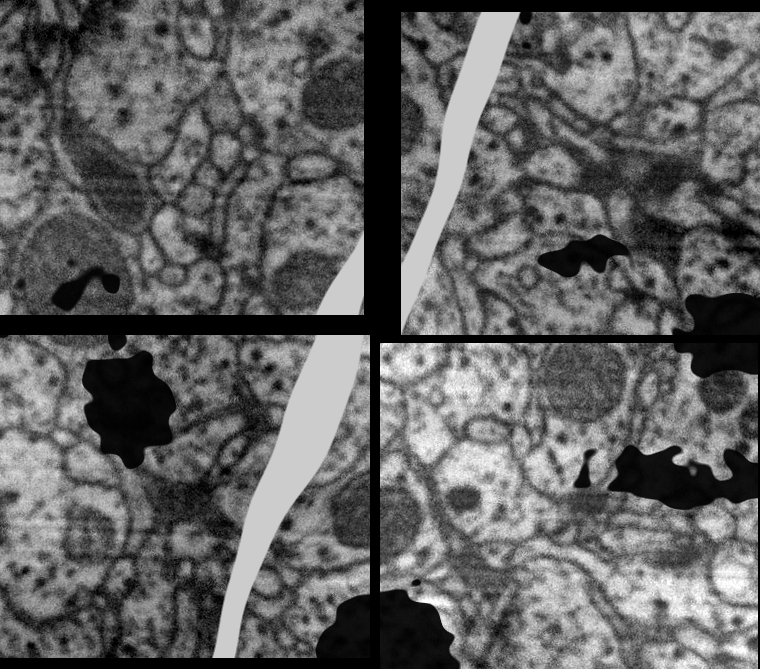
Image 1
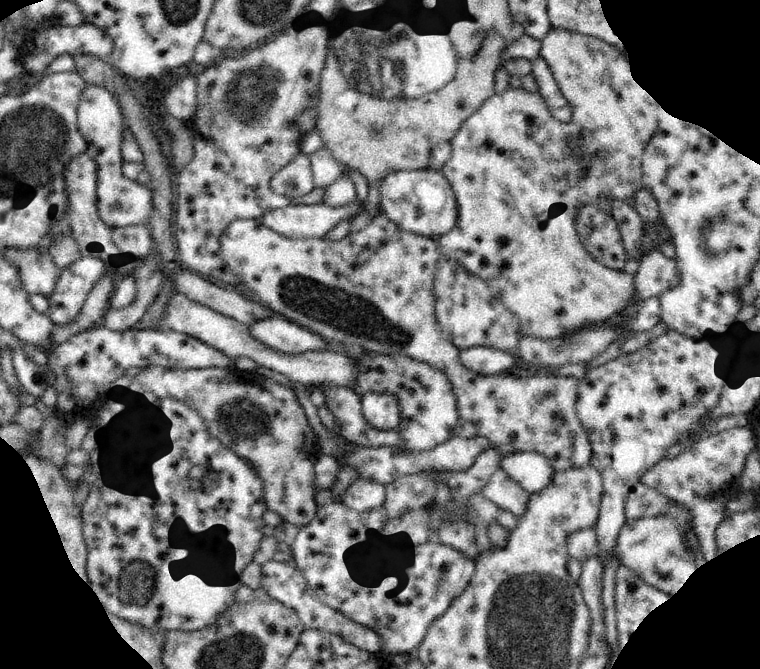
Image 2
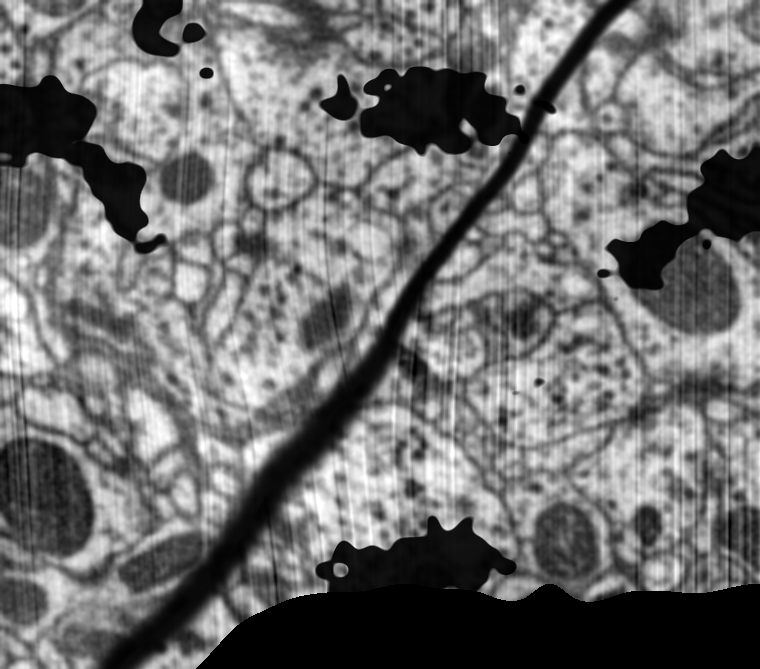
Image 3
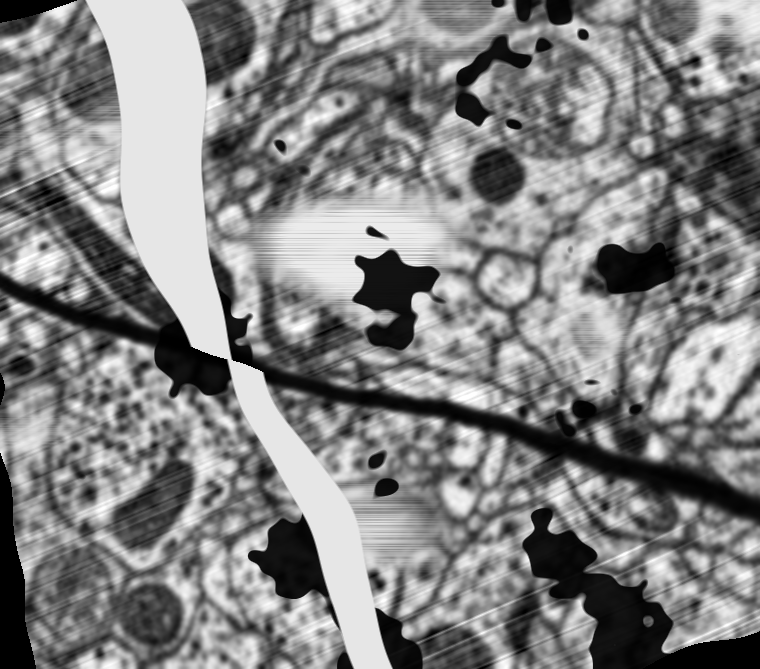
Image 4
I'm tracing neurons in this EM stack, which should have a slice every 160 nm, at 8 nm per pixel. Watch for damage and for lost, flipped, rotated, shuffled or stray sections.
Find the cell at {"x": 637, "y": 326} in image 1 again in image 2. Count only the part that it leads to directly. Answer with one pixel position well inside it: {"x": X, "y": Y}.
{"x": 532, "y": 473}

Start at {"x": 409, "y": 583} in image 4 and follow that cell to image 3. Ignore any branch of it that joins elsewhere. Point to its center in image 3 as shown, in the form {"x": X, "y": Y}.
{"x": 517, "y": 267}

